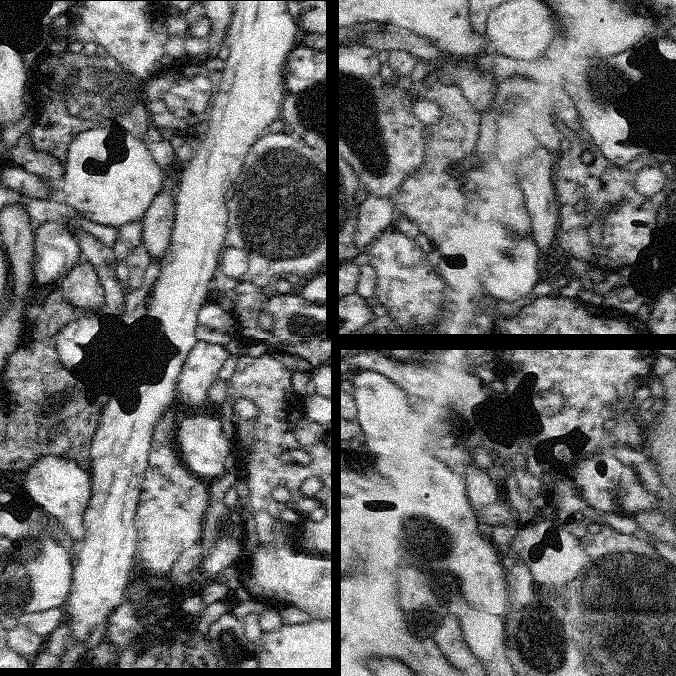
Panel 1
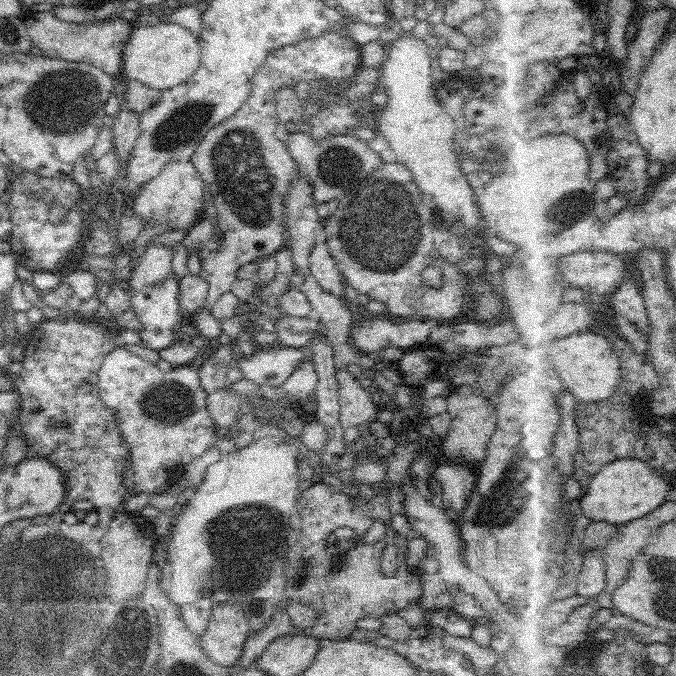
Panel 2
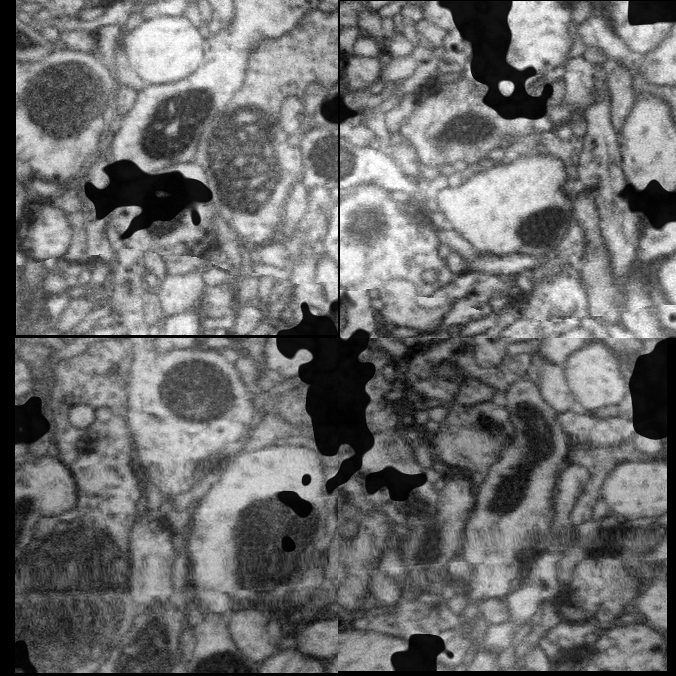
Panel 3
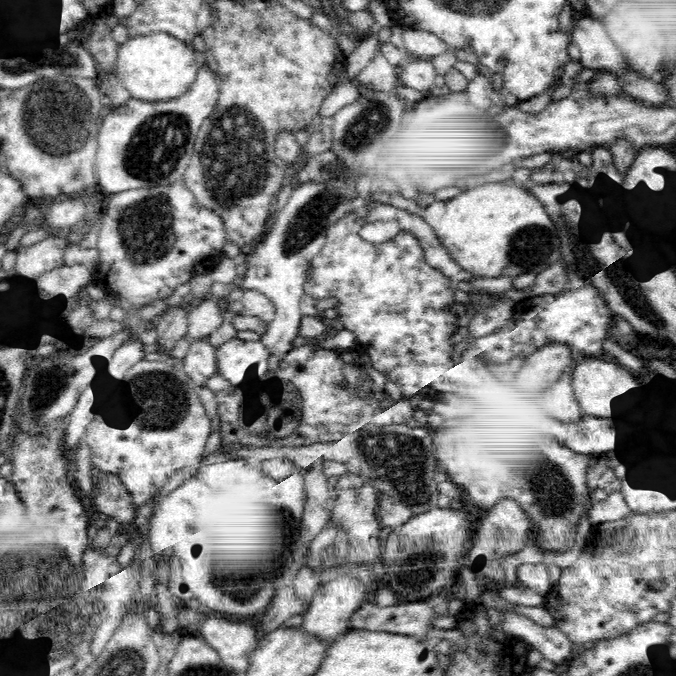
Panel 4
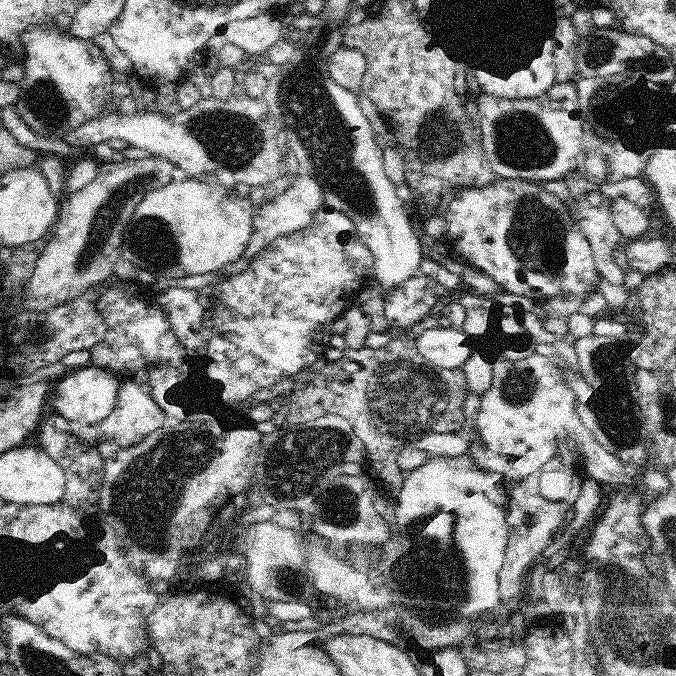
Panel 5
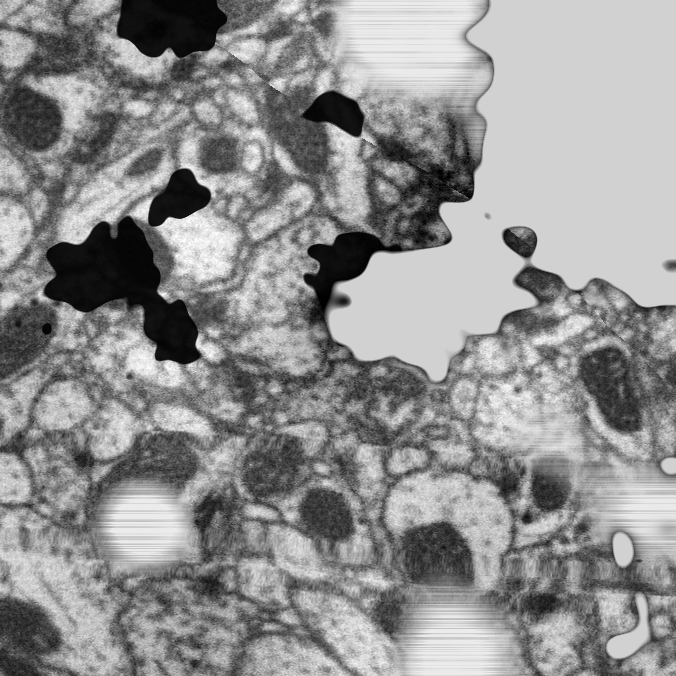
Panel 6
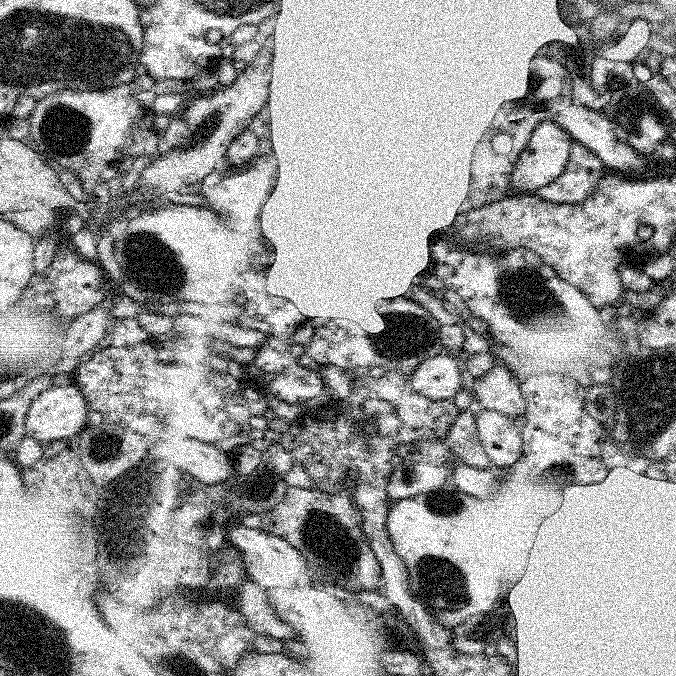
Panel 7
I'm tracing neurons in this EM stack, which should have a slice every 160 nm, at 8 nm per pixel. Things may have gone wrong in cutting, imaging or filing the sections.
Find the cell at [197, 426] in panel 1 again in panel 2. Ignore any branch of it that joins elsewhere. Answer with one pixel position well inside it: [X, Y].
[458, 482]

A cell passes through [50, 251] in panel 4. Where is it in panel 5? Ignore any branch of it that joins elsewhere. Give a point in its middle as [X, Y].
[648, 257]

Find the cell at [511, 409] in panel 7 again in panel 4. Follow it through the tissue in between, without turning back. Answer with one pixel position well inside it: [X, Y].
[172, 326]

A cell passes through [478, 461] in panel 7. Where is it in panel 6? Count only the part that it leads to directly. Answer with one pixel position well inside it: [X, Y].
[462, 393]

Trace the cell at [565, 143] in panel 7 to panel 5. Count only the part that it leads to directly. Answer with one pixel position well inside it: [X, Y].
[537, 140]

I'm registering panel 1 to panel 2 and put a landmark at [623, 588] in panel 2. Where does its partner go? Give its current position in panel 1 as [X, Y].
[48, 579]

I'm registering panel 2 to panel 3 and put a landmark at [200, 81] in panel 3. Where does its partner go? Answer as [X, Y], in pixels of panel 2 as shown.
[200, 92]

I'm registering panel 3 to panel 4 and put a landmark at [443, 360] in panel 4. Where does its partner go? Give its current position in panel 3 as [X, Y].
[459, 348]

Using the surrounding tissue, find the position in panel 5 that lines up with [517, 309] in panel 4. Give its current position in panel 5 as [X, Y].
[159, 295]

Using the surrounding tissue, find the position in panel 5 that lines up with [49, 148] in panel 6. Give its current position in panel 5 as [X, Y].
[70, 148]

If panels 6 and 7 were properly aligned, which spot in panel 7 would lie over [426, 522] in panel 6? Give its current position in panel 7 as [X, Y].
[421, 540]

